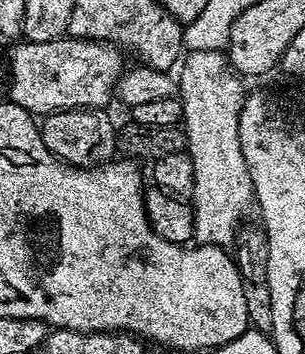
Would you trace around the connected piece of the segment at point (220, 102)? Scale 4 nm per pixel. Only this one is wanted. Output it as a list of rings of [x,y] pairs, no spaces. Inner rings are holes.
[[[192,50],[182,59],[178,70],[177,97],[183,103],[181,129],[187,135],[187,149],[185,153],[193,160],[193,192],[189,195],[189,201],[191,203],[191,210],[195,214],[194,241],[205,246],[222,246],[227,248],[234,243],[235,235],[239,233],[240,226],[244,225],[246,218],[243,217],[250,212],[251,206],[253,210],[253,203],[255,202],[253,180],[249,176],[249,168],[245,164],[245,155],[241,152],[241,128],[239,127],[239,121],[241,120],[241,108],[243,107],[243,99],[245,97],[245,89],[243,90],[244,79],[231,69],[231,64],[227,61],[226,53],[222,50]]]

